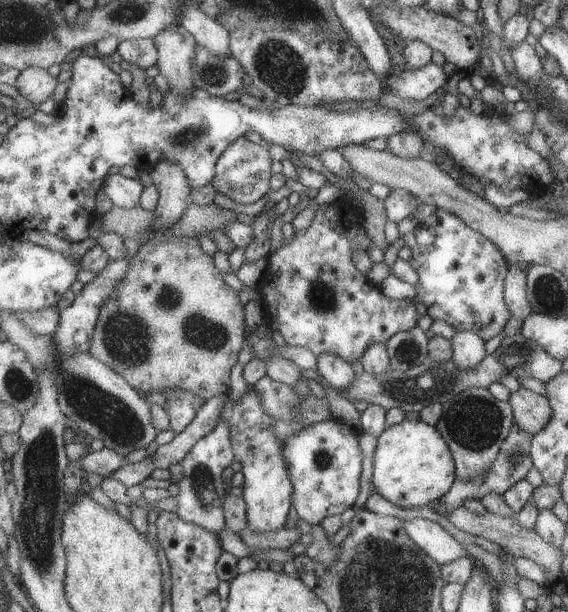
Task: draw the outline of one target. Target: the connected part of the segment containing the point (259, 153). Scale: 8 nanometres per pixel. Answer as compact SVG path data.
M242 136L236 137L216 159L213 177L209 183L216 192L224 194L235 204L252 204L269 192L272 161L270 154L262 145L252 143Z

